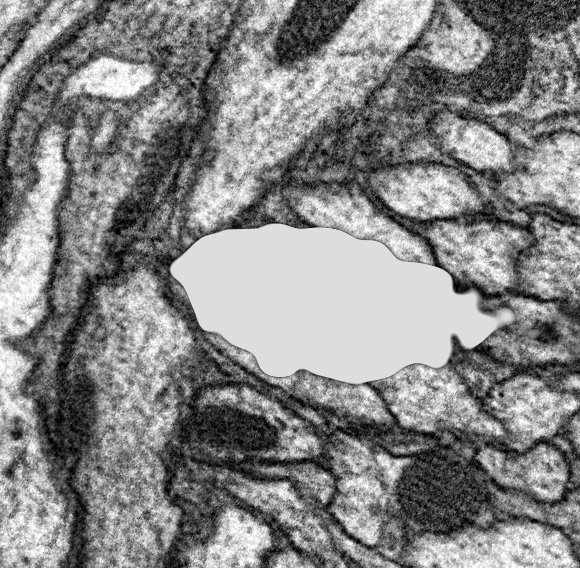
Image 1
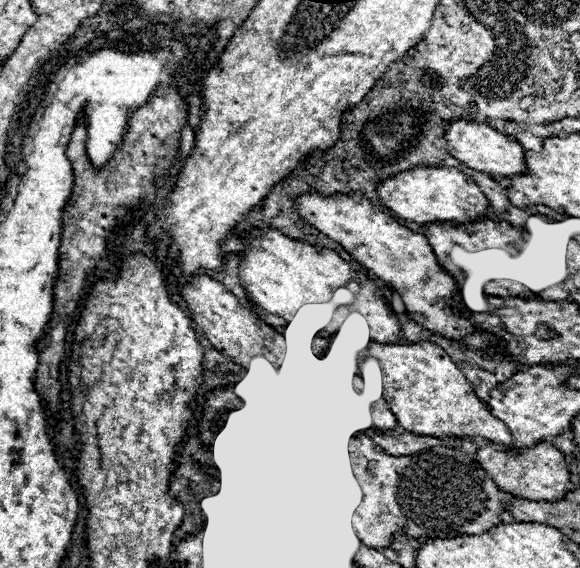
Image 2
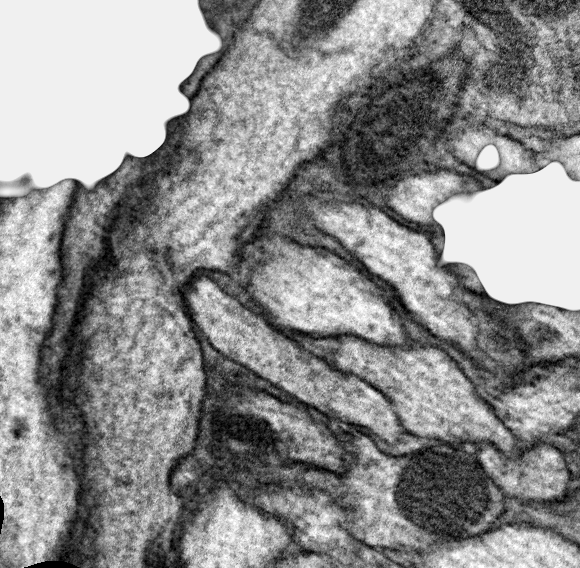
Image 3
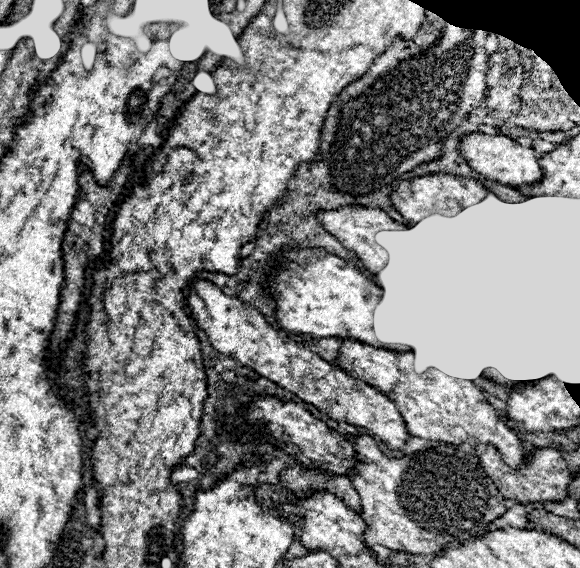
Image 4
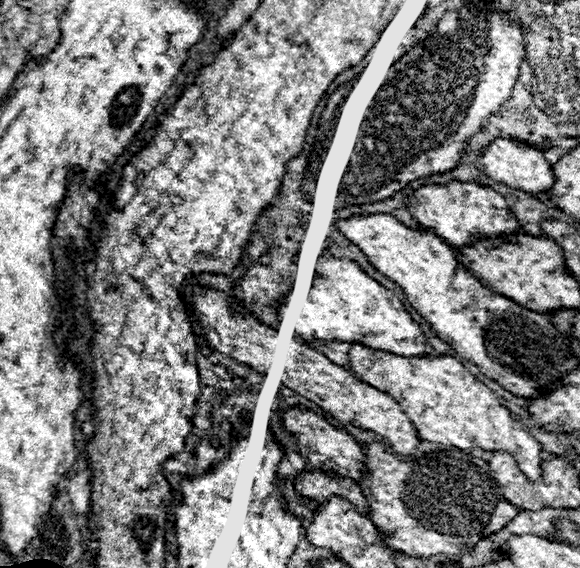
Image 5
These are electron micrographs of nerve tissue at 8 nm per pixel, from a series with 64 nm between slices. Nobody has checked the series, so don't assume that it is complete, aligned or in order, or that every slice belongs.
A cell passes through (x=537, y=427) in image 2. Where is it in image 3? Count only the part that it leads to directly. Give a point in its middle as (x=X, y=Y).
(x=542, y=401)

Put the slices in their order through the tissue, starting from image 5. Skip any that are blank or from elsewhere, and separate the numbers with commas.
5, 4, 3, 2, 1

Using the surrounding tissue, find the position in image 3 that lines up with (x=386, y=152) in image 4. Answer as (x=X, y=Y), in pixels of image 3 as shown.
(x=386, y=152)

